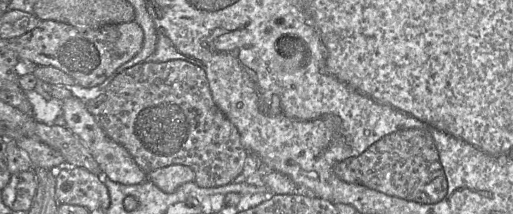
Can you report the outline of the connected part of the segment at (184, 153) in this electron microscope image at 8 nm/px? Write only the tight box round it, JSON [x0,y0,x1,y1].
[98,59,248,188]

